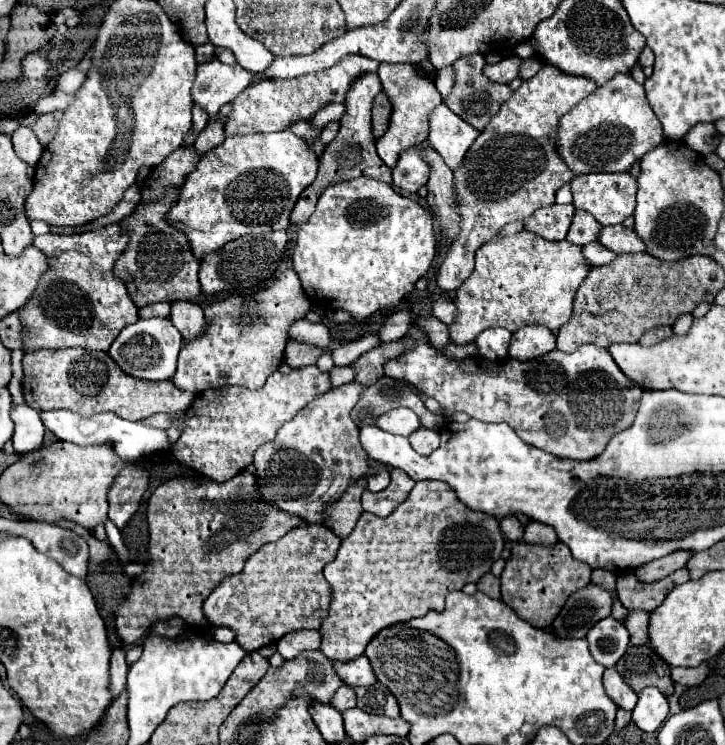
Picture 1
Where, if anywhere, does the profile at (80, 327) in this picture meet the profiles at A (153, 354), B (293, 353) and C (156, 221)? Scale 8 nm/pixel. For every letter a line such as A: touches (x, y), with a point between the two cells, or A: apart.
A: touches (120, 332)
B: apart
C: touches (114, 264)

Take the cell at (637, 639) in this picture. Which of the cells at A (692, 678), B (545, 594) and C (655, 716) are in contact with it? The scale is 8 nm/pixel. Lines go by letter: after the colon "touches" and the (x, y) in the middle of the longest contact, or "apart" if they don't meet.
A: apart
B: apart
C: apart

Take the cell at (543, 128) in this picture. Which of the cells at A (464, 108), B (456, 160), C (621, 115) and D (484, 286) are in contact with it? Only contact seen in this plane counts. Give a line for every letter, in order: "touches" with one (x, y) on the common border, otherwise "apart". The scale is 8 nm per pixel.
A: touches (498, 111)
B: touches (467, 151)
C: touches (558, 128)
D: touches (474, 261)

